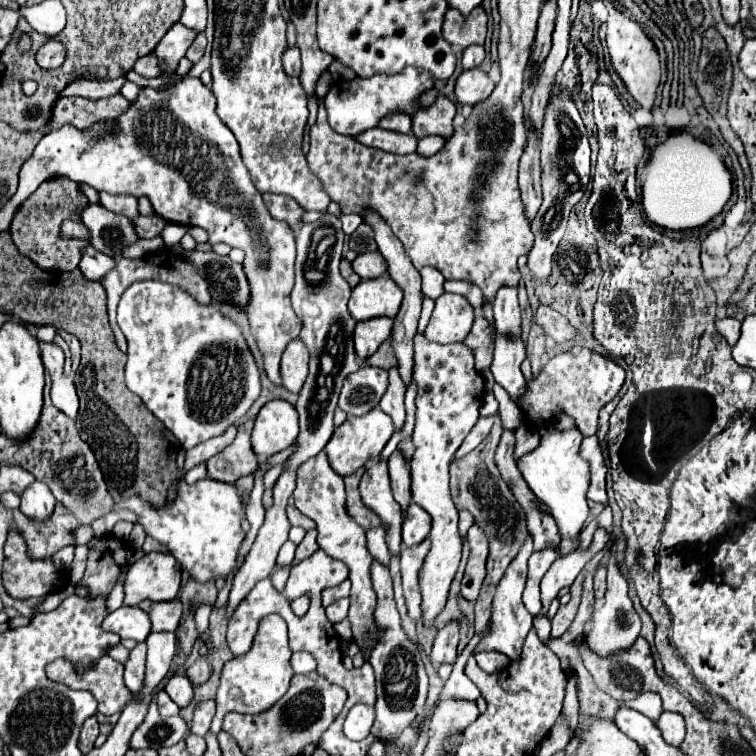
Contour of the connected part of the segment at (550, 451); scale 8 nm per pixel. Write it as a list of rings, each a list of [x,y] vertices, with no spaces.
[[[553,431],[541,439],[541,445],[525,455],[517,467],[521,469],[525,481],[529,483],[531,491],[549,507],[559,533],[561,533],[561,553],[567,555],[575,551],[579,531],[587,519],[589,507],[587,507],[587,487],[589,487],[589,465],[579,457],[579,445],[581,445],[581,431]]]

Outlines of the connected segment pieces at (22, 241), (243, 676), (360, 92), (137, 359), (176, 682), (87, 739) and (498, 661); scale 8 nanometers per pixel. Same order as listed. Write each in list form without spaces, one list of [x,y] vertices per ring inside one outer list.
[[[61,175],[45,179],[39,185],[39,189],[21,203],[21,207],[17,209],[17,213],[11,221],[9,233],[11,233],[17,249],[21,249],[23,255],[33,259],[45,271],[75,269],[81,261],[81,249],[85,245],[91,245],[87,239],[63,239],[61,237],[63,221],[65,219],[81,221],[81,209],[85,209],[85,205],[89,205],[87,197],[81,191],[81,185],[83,183],[69,181],[67,177],[61,177]]]
[[[279,615],[263,617],[249,653],[243,653],[241,657],[233,657],[223,665],[221,683],[219,683],[217,697],[215,697],[217,713],[213,717],[209,733],[217,735],[221,731],[223,715],[229,711],[261,713],[261,711],[269,709],[277,699],[281,699],[287,693],[289,681],[293,677],[293,669],[289,665],[289,659],[291,659],[291,649],[287,645],[285,621]]]
[[[407,67],[397,75],[373,75],[369,79],[357,77],[353,81],[333,83],[329,93],[325,95],[325,109],[329,113],[329,125],[341,135],[359,135],[367,129],[377,127],[379,119],[385,117],[387,113],[405,111],[413,115],[419,109],[417,105],[419,93],[429,87],[433,87],[431,75],[415,67]]]
[[[135,281],[119,301],[117,323],[129,343],[125,365],[127,387],[143,399],[147,409],[165,423],[185,449],[221,435],[229,425],[237,423],[259,397],[259,371],[241,329],[223,317],[215,305],[199,305],[183,289],[169,283]]]
[[[173,675],[173,677],[169,679],[169,683],[165,685],[165,691],[169,693],[169,697],[173,697],[173,701],[175,701],[179,707],[185,707],[185,705],[191,703],[193,689],[191,689],[189,679],[185,679],[185,677]]]
[[[89,717],[85,723],[83,723],[83,729],[81,729],[81,737],[79,737],[79,749],[87,755],[91,749],[93,749],[93,743],[99,735],[99,723],[97,723],[97,717]]]
[[[483,651],[483,653],[477,653],[475,655],[479,667],[489,674],[502,671],[509,665],[509,657],[505,657],[503,653],[497,653],[497,651]]]

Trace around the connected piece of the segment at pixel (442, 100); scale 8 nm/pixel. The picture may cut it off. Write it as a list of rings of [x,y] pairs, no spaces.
[[[439,95],[433,105],[421,107],[413,115],[413,135],[417,139],[427,135],[441,135],[449,139],[453,135],[453,117],[455,105],[445,95]]]

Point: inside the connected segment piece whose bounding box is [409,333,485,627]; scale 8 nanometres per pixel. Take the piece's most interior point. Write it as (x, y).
(449, 389)

